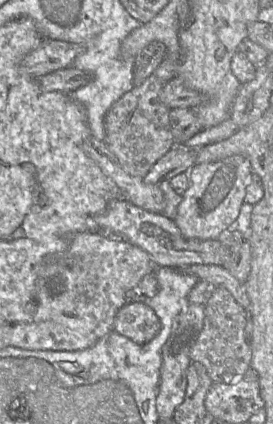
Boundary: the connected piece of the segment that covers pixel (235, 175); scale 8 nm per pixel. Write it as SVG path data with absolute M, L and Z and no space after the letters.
M242 155L193 165L189 170L189 186L174 219L182 235L189 239L218 240L220 233L238 217L251 176L250 161Z

